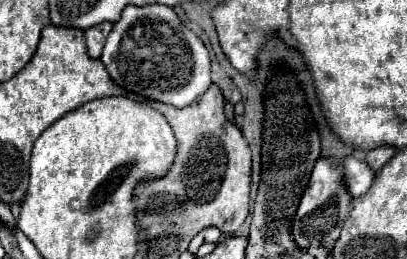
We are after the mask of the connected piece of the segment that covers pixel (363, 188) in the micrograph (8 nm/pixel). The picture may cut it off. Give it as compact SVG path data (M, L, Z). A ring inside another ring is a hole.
M353 155L345 157L341 161L343 173L345 173L345 185L351 193L351 197L359 197L363 193L367 193L367 189L371 187L375 173L369 169L369 165L365 165L365 161L355 159Z

